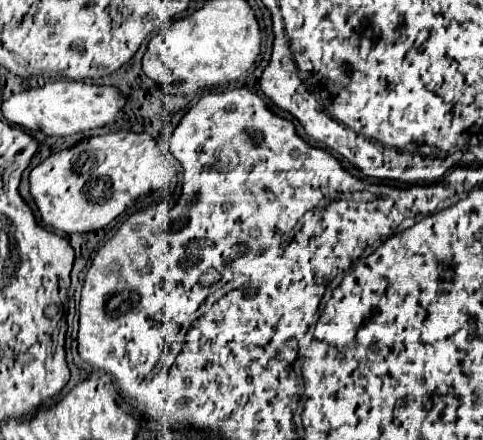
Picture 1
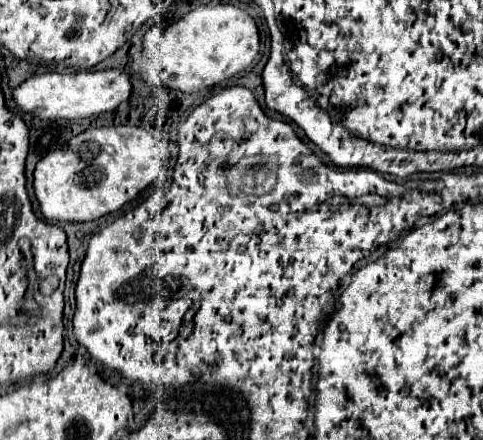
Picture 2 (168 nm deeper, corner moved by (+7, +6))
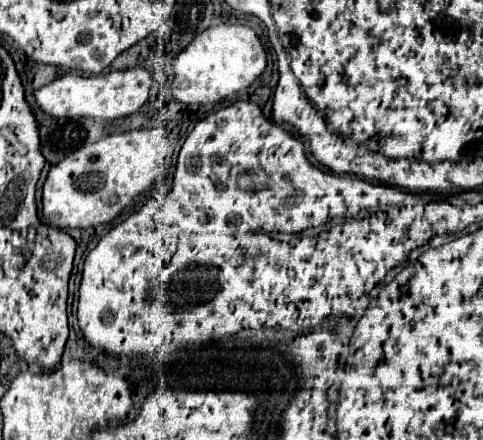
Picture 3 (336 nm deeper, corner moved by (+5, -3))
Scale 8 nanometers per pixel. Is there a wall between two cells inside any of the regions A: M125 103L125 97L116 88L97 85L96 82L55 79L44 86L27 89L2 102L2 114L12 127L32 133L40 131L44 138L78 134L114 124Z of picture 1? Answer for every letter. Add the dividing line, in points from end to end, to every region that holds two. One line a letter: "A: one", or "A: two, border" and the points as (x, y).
A: one

